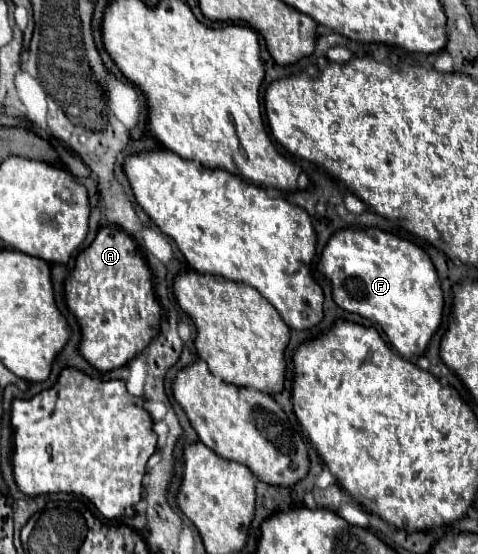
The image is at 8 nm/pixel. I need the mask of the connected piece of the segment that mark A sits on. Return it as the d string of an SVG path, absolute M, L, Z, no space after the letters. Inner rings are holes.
M102 228L96 240L80 252L74 272L64 282L64 296L68 310L76 316L82 328L78 352L92 368L102 374L126 366L128 360L138 356L160 330L160 304L152 290L150 270L136 248L136 242L120 228Z

